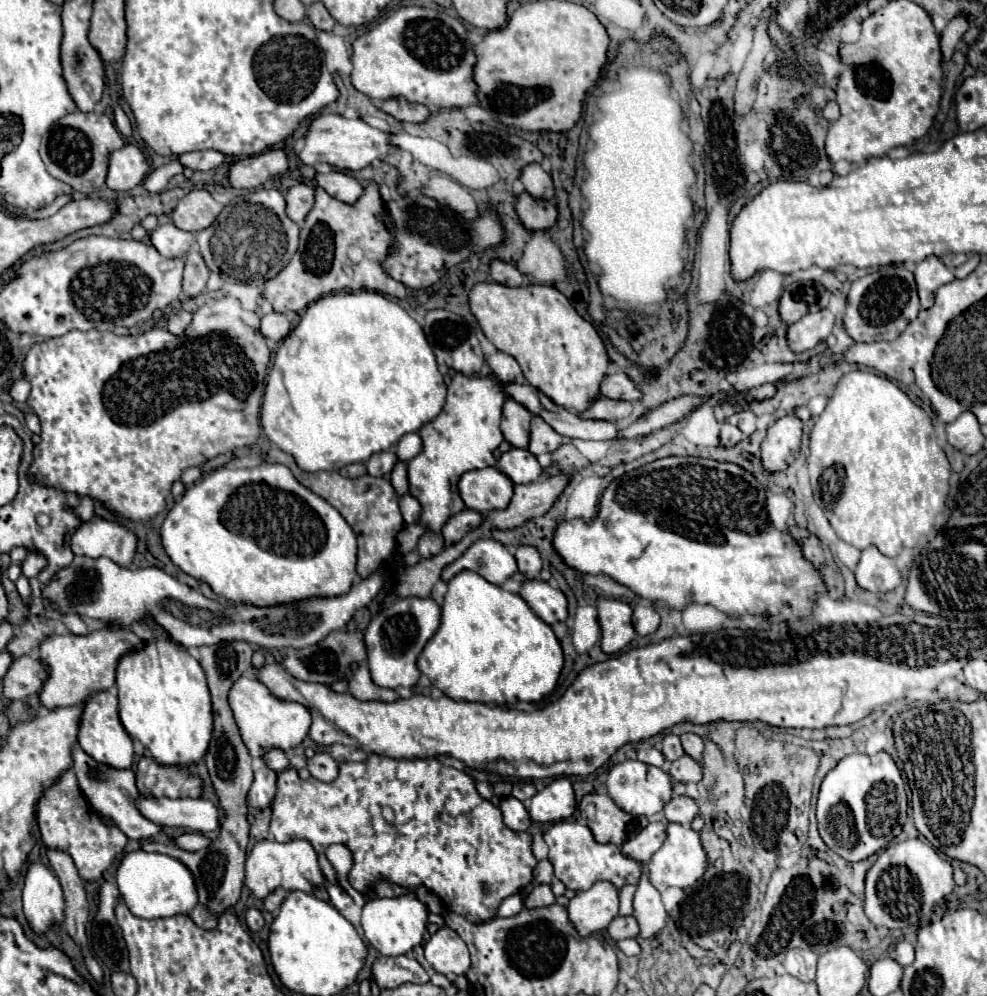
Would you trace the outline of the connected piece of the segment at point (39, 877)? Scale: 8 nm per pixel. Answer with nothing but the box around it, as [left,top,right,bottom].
[22,863,64,933]

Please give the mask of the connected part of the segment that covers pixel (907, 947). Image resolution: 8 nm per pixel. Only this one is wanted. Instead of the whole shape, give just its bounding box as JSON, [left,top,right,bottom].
[896,941,914,967]

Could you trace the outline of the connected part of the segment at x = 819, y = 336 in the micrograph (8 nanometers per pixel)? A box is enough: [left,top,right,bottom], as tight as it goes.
[786,309,834,353]

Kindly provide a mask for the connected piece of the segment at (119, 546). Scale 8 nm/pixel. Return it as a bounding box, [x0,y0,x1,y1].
[72,519,136,565]

